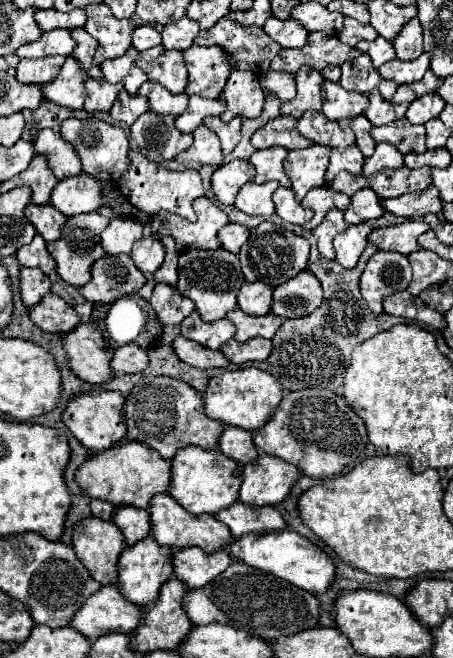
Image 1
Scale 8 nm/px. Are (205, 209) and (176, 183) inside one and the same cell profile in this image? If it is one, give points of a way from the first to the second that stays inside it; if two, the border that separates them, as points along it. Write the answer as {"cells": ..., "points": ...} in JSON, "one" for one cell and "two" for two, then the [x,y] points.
{"cells":"two","points":[[152,215],[166,211],[180,215],[182,218],[186,218],[186,220],[196,221],[197,216],[193,209],[194,200],[205,196]]}

